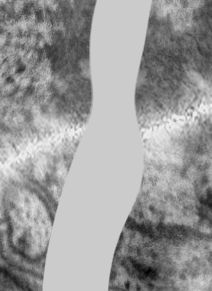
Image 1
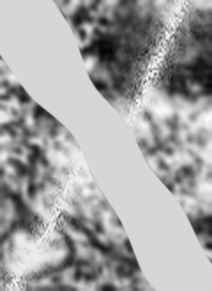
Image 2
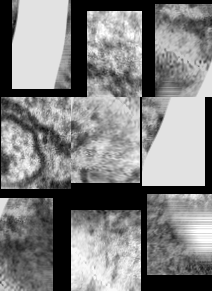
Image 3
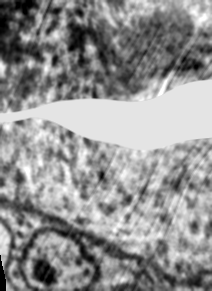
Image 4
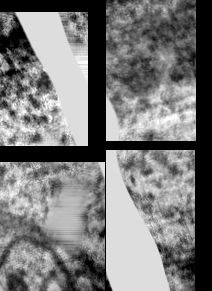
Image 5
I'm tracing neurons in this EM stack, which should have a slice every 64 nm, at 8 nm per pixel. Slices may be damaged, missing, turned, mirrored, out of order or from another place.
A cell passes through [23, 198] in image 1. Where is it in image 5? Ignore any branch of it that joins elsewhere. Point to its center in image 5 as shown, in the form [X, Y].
[21, 278]

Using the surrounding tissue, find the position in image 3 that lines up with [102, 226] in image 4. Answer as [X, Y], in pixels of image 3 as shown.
[57, 114]

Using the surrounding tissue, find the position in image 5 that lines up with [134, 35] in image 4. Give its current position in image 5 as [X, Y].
[136, 30]

